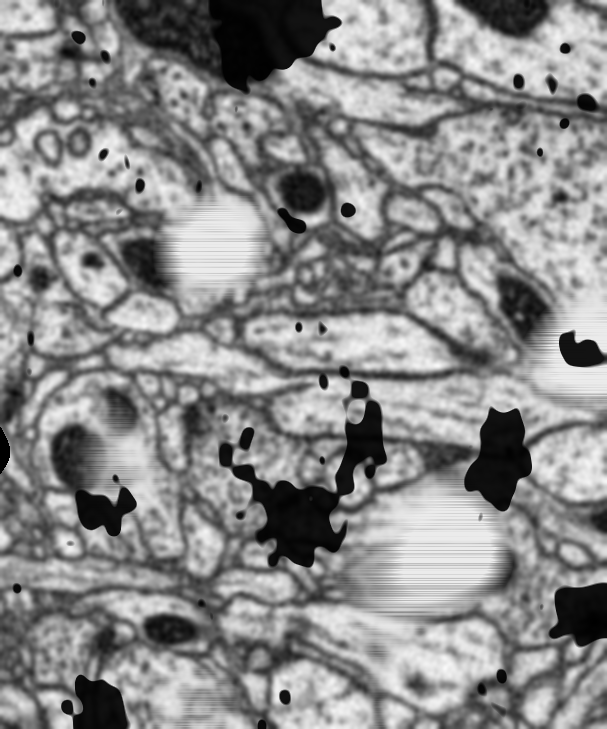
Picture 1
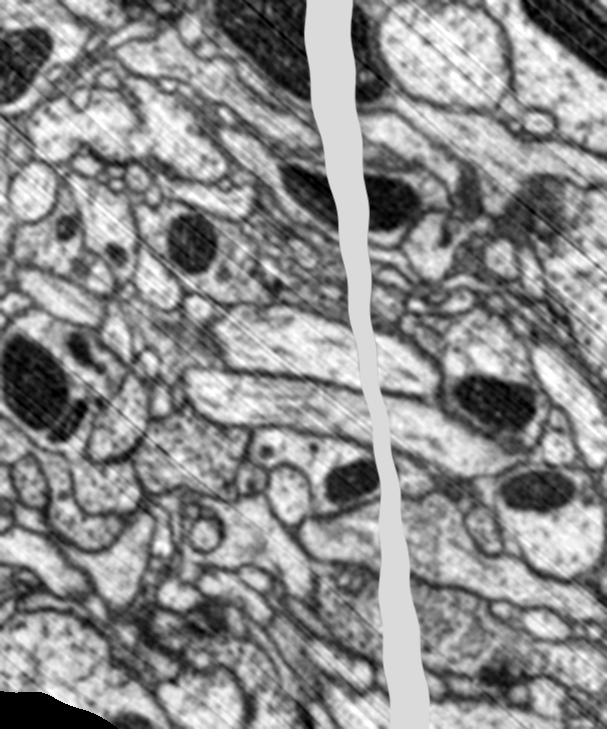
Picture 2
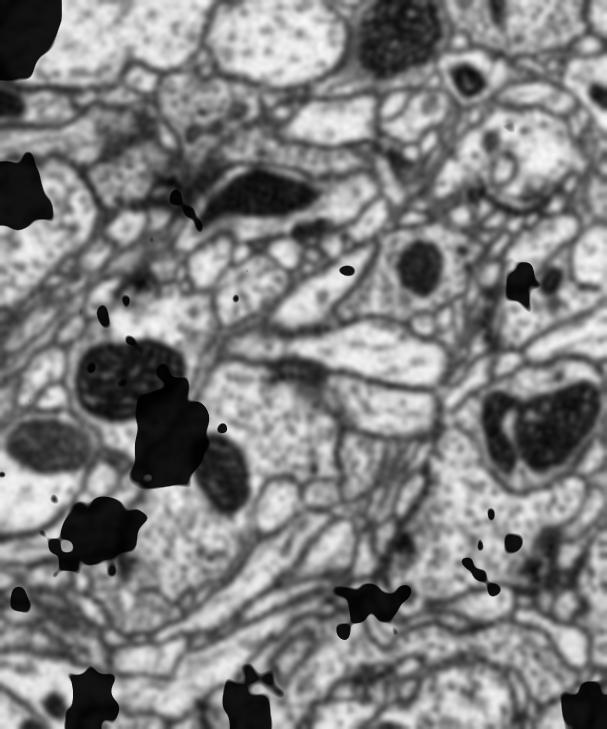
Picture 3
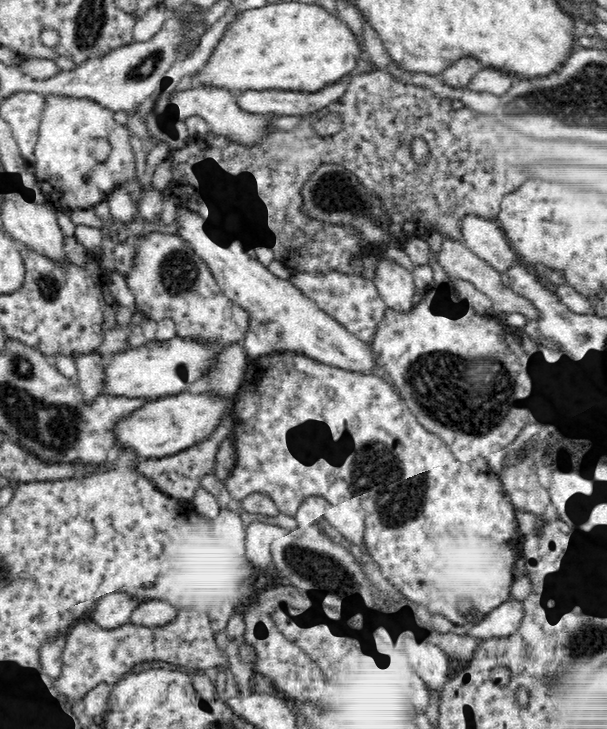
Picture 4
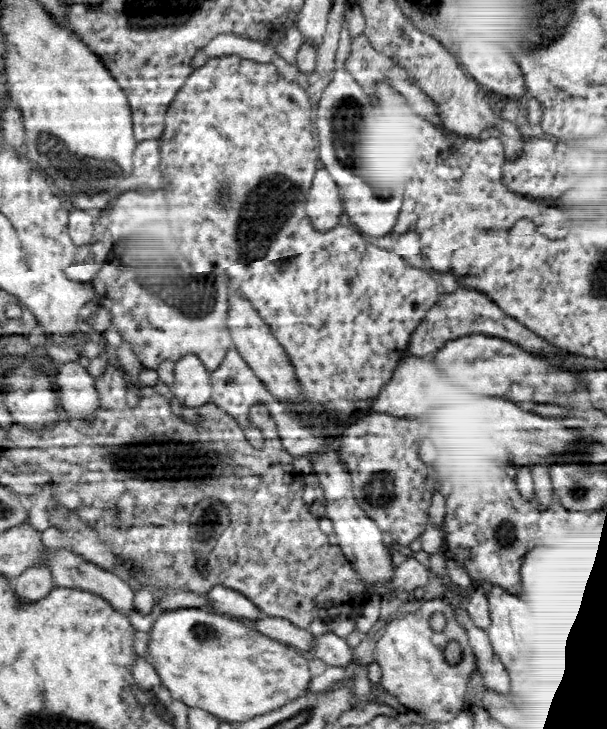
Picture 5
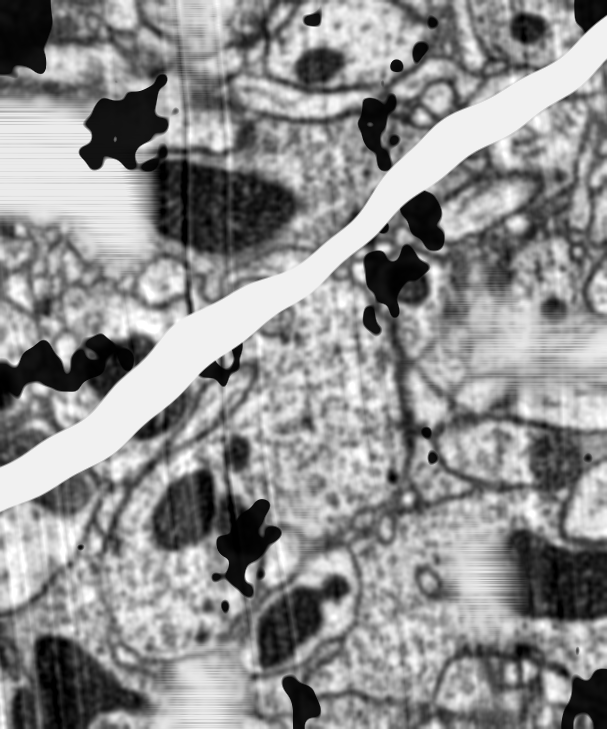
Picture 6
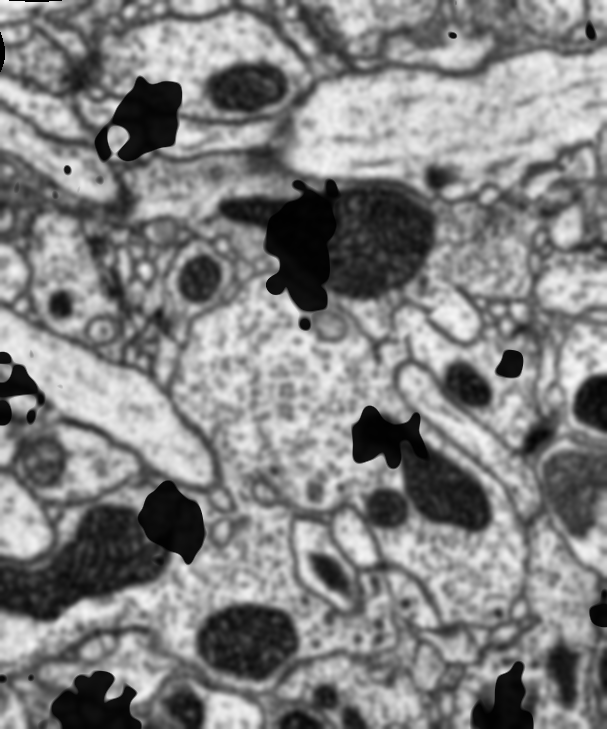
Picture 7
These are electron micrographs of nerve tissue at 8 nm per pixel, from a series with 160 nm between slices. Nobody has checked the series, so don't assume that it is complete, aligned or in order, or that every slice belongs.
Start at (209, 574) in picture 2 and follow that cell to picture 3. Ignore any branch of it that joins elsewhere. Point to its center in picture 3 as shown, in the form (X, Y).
(60, 691)

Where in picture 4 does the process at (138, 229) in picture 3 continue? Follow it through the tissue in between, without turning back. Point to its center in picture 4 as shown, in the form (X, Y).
(480, 235)

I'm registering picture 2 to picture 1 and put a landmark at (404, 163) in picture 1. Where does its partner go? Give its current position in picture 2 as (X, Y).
(478, 195)

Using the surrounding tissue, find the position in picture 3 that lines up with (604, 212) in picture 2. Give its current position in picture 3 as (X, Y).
(61, 154)

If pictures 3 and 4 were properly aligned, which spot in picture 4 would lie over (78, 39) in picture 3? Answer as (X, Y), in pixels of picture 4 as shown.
(515, 44)

